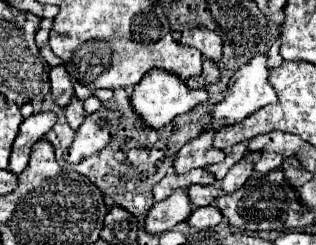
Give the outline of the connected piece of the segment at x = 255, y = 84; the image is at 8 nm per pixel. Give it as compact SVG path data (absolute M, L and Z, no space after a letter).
M254 56L252 62L244 64L228 84L222 102L218 102L210 116L212 120L222 120L222 126L240 124L252 112L276 102L278 96L268 84L266 56Z

